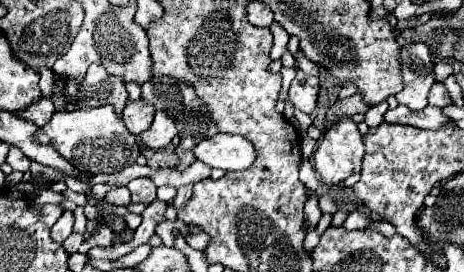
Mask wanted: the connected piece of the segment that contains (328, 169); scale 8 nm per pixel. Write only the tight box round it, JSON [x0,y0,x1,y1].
[313,116,365,184]

